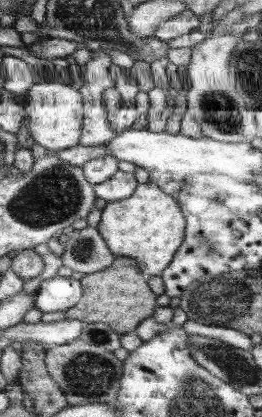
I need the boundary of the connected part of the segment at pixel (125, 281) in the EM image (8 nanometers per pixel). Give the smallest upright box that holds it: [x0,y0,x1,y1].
[63,257,156,335]

